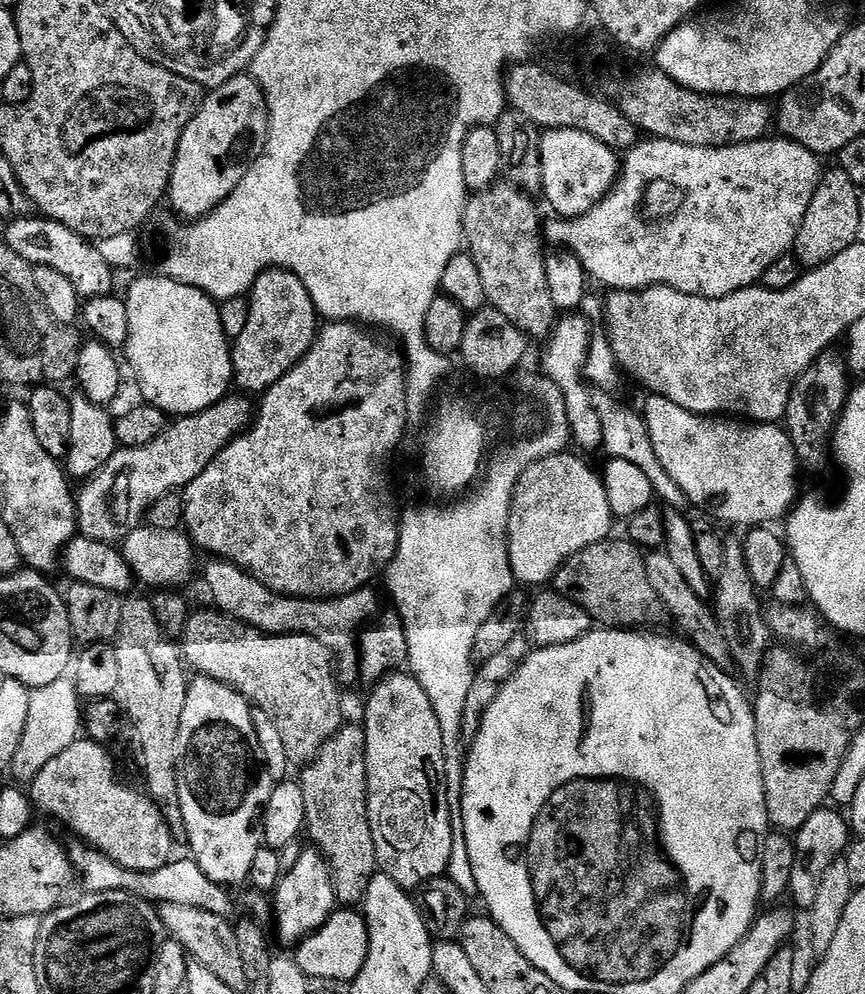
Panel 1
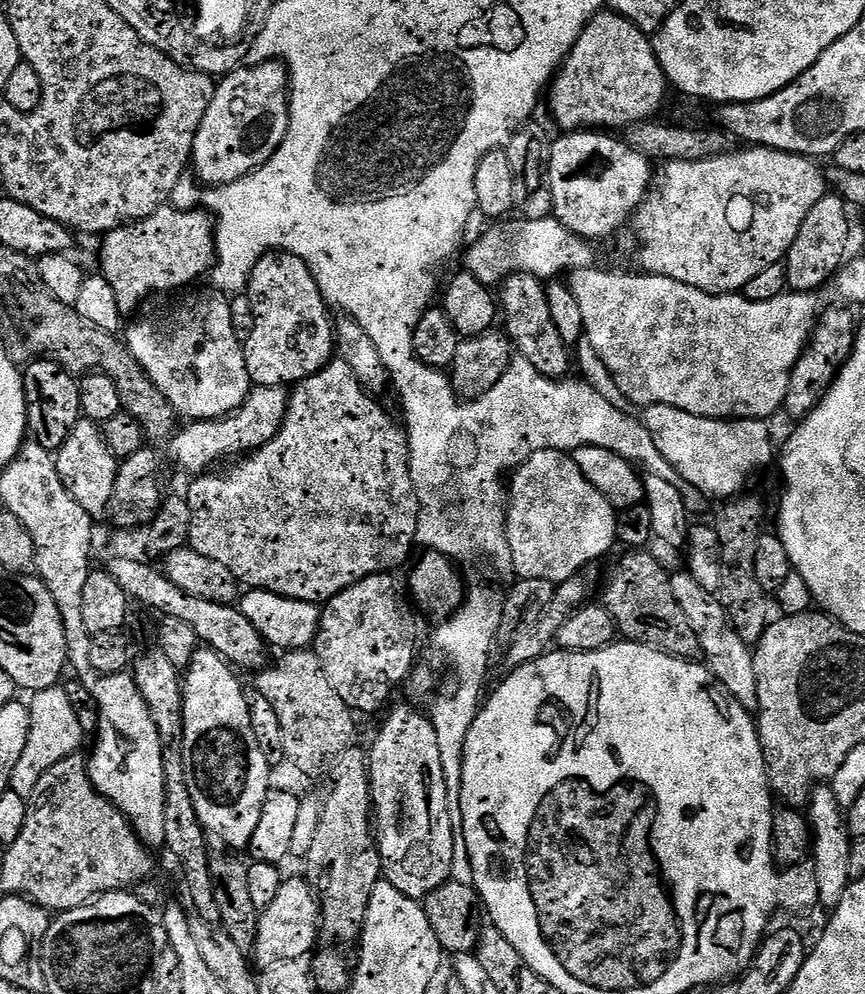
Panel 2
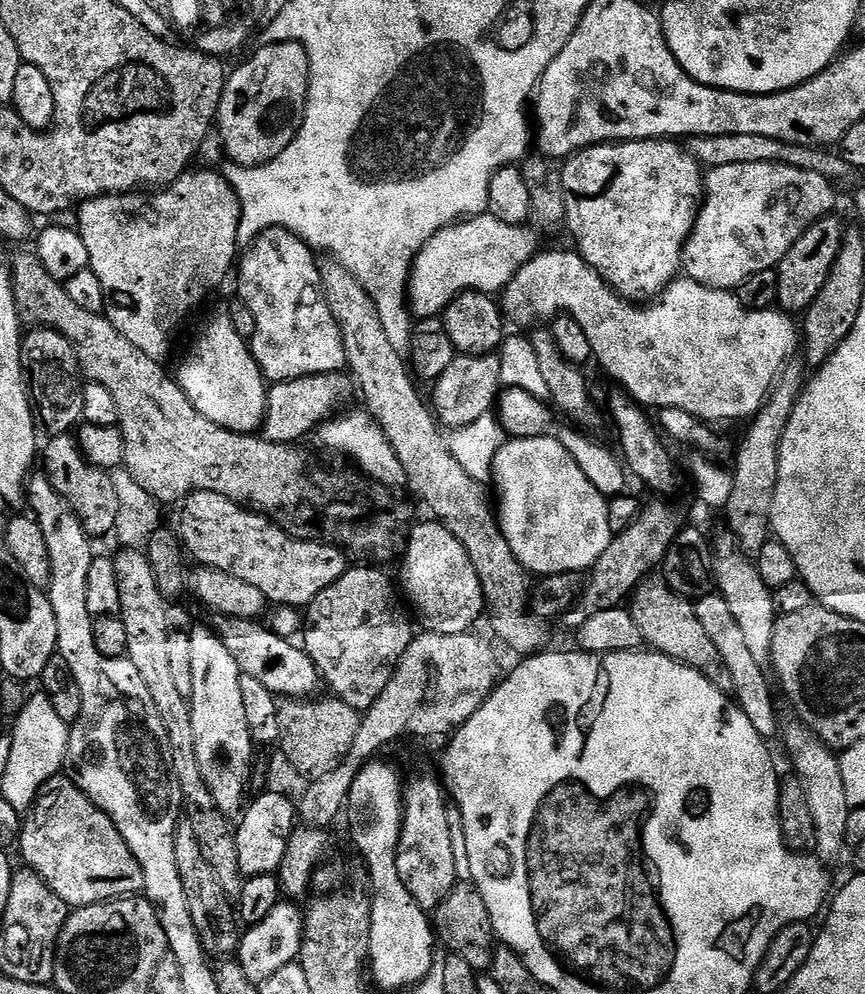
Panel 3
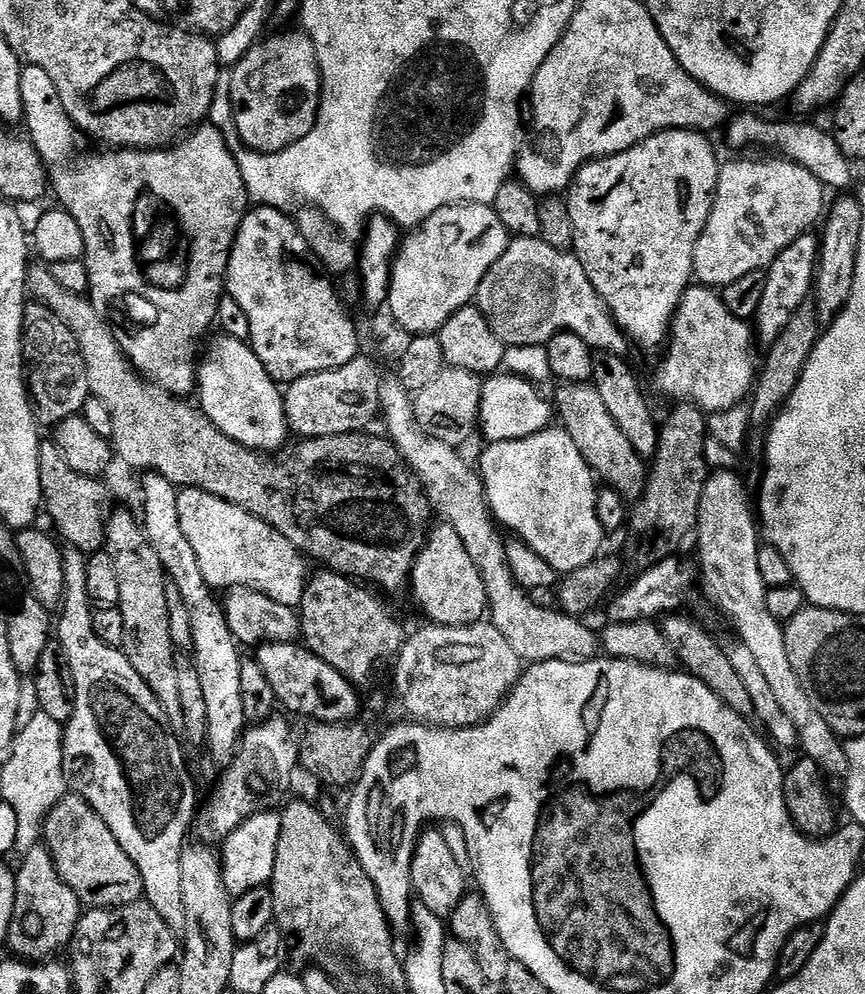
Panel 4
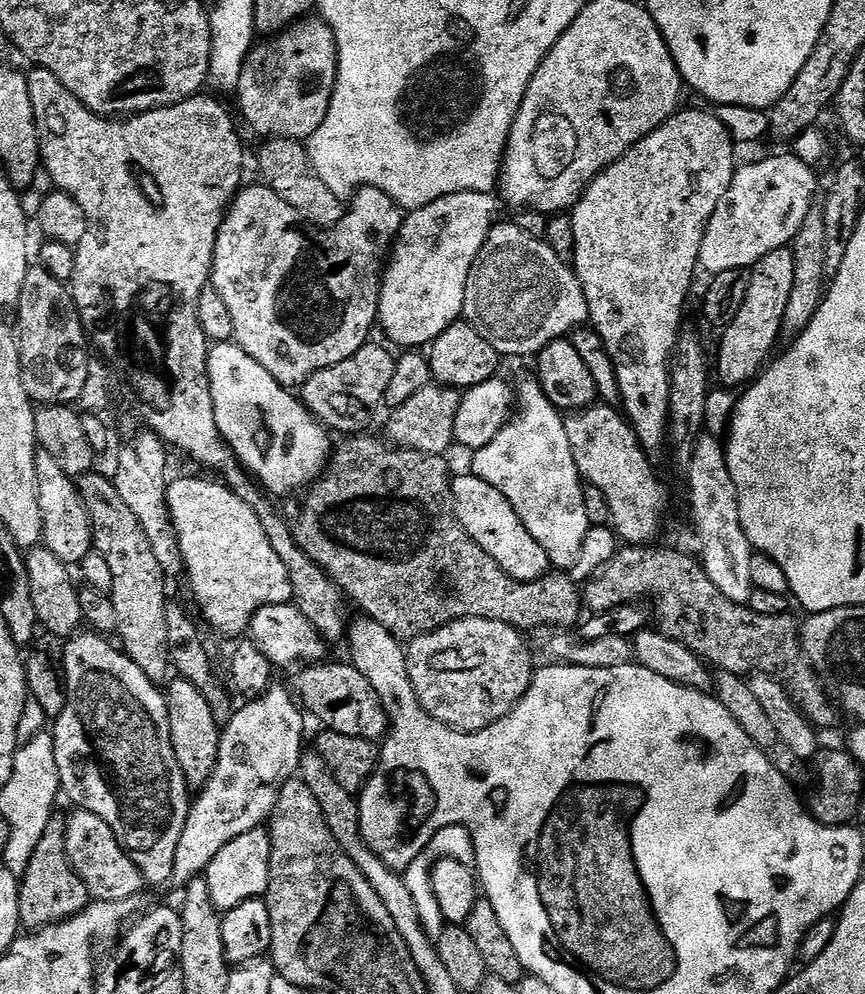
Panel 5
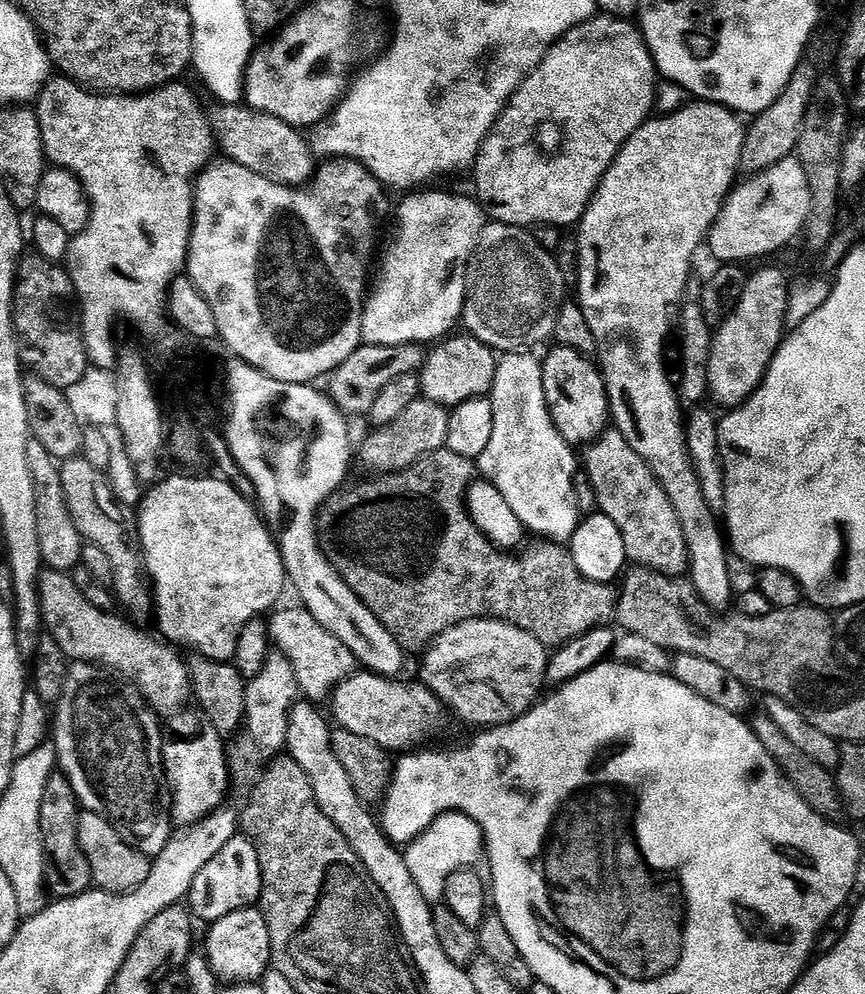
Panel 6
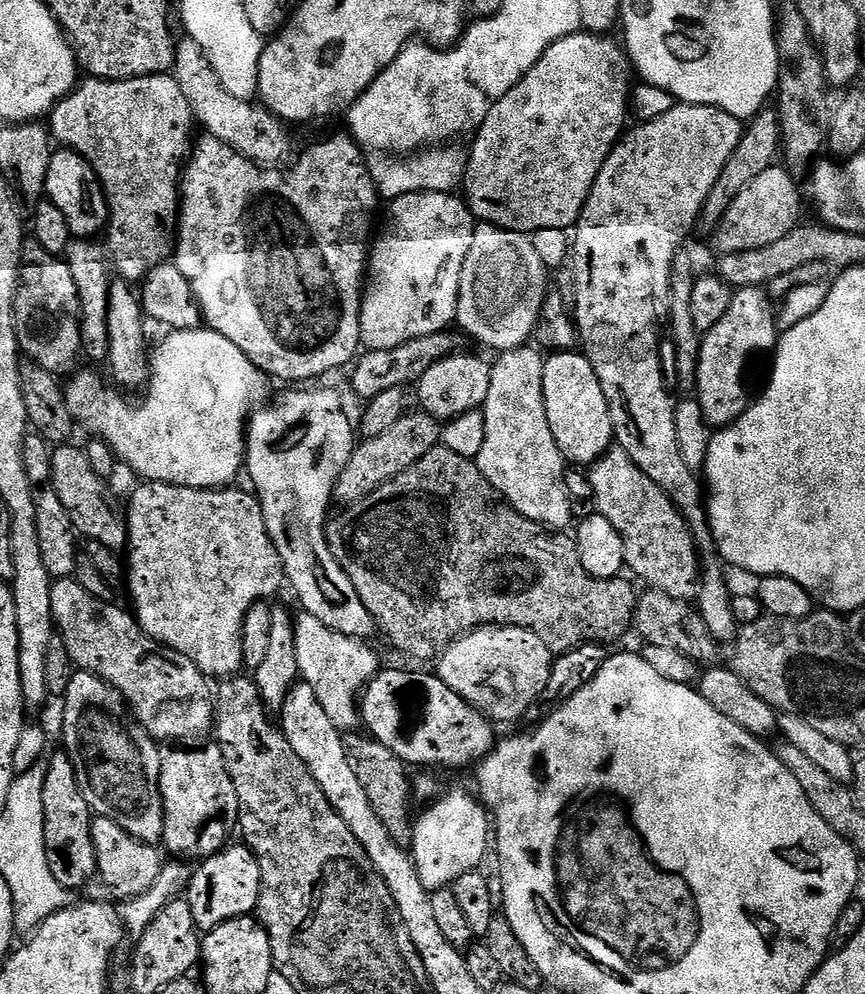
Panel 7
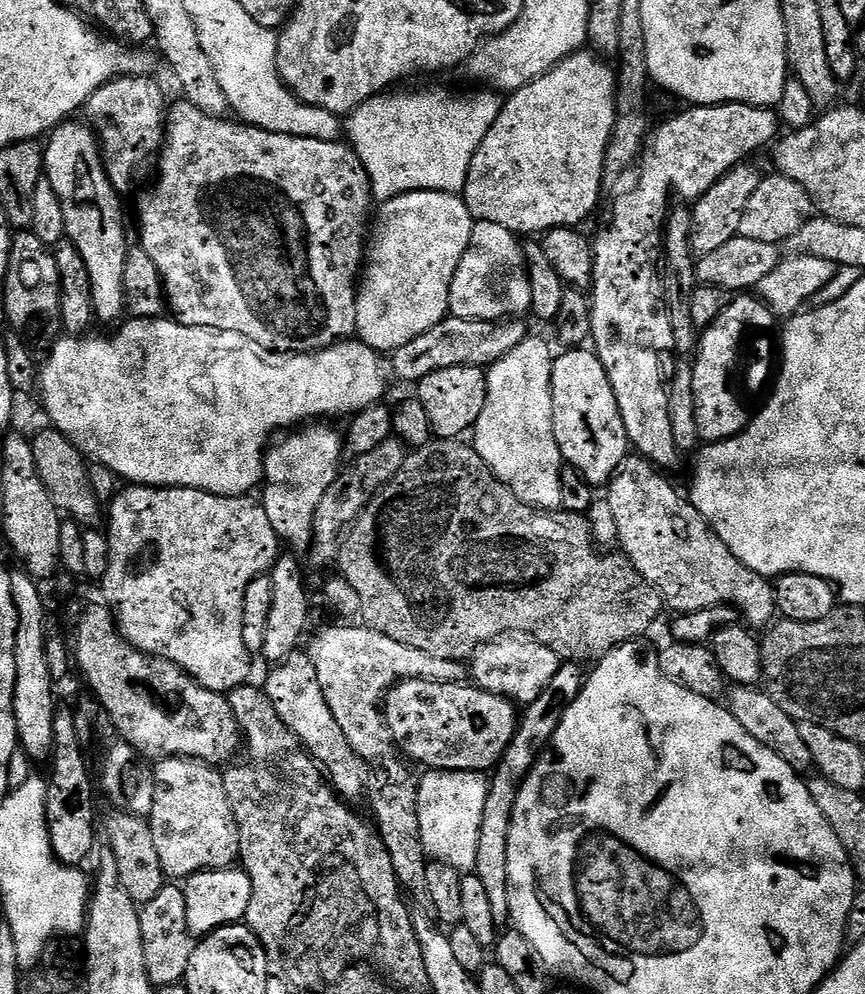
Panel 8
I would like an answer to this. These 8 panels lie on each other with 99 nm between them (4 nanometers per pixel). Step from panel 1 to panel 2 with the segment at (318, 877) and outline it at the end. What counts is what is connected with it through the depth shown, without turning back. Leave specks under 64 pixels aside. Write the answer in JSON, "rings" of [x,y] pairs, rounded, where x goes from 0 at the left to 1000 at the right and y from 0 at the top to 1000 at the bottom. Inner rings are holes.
{"rings":[[[329,884],[321,895],[321,903],[312,907],[301,919],[298,944],[294,959],[294,970],[304,976],[318,972],[320,968],[349,966],[362,961],[370,941],[370,906],[355,884]]]}

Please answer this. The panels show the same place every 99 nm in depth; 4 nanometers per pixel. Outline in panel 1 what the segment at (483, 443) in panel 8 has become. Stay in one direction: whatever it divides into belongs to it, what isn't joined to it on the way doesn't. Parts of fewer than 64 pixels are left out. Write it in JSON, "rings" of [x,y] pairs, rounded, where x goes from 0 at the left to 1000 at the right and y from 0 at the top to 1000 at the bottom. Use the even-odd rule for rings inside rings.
{"rings":[[[654,454],[645,459],[618,463],[597,486],[587,526],[587,556],[593,580],[600,587],[602,584],[606,588],[632,589],[629,587],[632,584],[635,587],[660,559],[677,553],[677,549],[696,547],[709,538],[710,520],[695,476],[688,475],[677,464],[661,458],[660,454]]]}

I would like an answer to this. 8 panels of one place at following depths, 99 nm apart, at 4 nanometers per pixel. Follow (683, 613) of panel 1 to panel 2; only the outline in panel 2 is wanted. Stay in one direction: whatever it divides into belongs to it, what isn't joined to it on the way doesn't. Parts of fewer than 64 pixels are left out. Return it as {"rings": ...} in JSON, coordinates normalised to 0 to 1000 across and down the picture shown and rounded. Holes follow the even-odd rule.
{"rings":[[[787,573],[784,577],[778,576],[775,586],[776,597],[783,603],[784,610],[793,614],[793,622],[802,633],[802,638],[807,638],[812,664],[818,675],[862,715],[877,717],[876,682],[872,679],[871,653],[862,646],[858,646],[858,638],[849,634],[831,601],[814,594],[793,573]]]}

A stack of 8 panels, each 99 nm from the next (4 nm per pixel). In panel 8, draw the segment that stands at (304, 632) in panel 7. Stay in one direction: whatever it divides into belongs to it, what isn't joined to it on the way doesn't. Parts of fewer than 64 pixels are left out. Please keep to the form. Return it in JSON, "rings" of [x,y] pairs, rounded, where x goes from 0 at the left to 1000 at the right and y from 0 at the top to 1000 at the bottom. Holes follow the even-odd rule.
{"rings":[[[424,630],[416,632],[375,632],[354,652],[363,666],[363,674],[368,674],[368,687],[372,690],[372,698],[377,698],[377,710],[382,710],[382,718],[391,725],[395,738],[400,738],[400,746],[422,767],[435,767],[450,760],[449,753],[454,752],[453,739],[449,727],[444,725],[442,705],[449,695],[464,684],[520,684],[532,686],[538,683],[539,672],[531,664],[512,664],[502,662],[502,658],[488,658],[488,654],[479,654],[479,650],[465,650],[465,646],[455,646],[455,642],[446,642],[446,638],[437,638]]]}

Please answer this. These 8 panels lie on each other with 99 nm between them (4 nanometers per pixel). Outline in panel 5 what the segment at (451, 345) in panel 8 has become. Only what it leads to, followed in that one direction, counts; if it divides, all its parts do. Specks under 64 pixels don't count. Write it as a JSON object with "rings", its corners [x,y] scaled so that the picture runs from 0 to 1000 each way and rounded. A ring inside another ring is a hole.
{"rings":[[[420,346],[400,364],[391,364],[384,370],[368,372],[349,387],[349,401],[363,422],[385,436],[412,437],[430,423],[438,410],[445,409],[446,388],[455,376],[459,359],[452,358],[439,346]]]}

